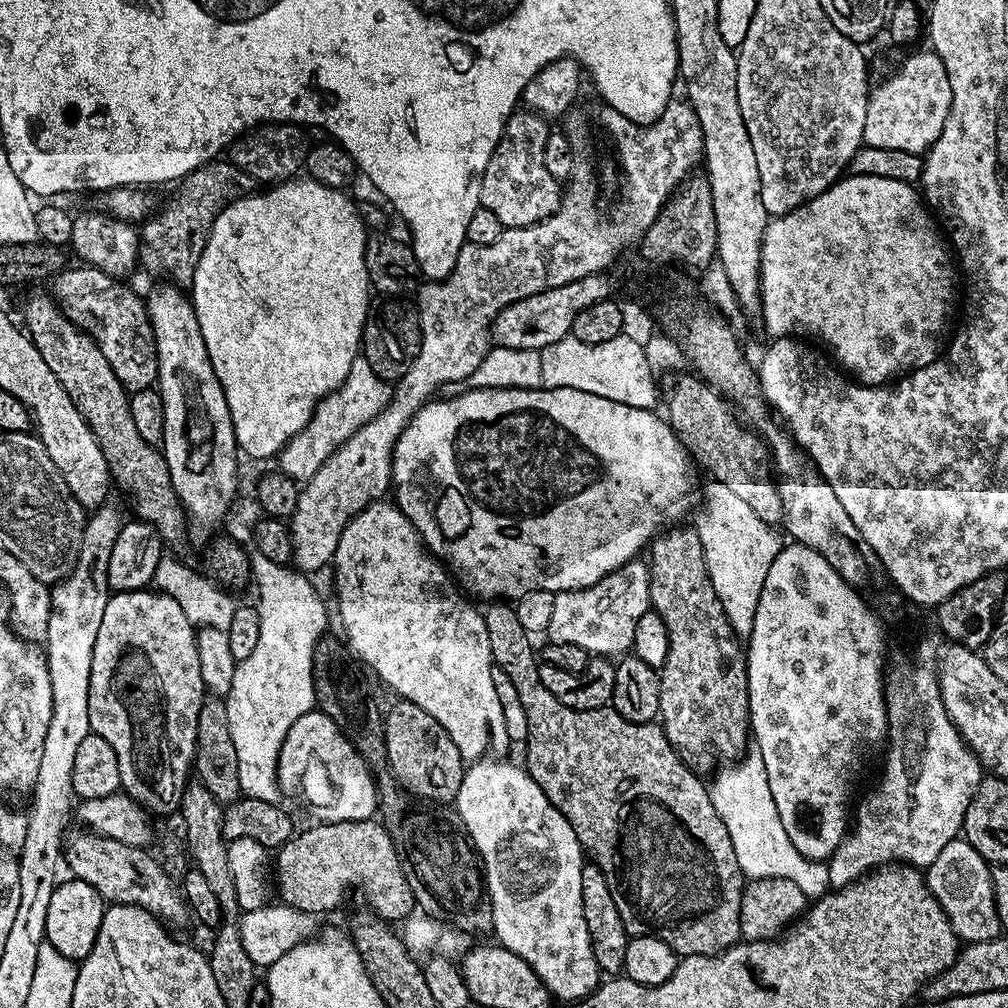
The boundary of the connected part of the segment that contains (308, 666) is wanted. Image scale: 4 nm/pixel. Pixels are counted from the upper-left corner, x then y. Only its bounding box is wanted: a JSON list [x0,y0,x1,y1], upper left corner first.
[226,551,329,804]

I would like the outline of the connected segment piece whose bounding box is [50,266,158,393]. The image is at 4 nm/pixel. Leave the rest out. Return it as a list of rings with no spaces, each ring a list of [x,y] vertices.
[[[65,267],[52,277],[50,295],[62,311],[96,343],[106,362],[114,370],[118,382],[129,392],[153,387],[158,374],[158,354],[154,330],[150,326],[148,305],[136,292],[124,285],[123,279],[97,268]]]

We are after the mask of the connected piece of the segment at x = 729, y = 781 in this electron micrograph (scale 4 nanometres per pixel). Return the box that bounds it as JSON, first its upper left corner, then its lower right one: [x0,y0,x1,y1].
[710,751,829,898]

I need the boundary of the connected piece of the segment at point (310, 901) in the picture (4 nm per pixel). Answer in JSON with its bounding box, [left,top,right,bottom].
[274,818,416,922]

